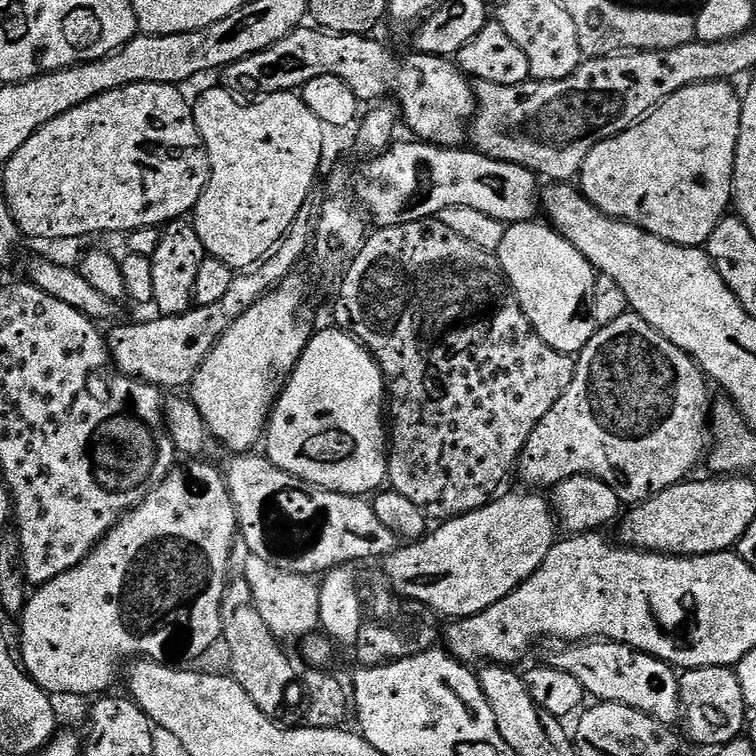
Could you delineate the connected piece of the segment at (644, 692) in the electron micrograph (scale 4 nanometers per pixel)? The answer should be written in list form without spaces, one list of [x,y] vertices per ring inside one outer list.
[[[612,640],[568,642],[557,648],[560,648],[557,652],[549,654],[547,667],[562,670],[582,682],[585,693],[593,701],[625,704],[669,726],[681,723],[680,676],[665,660],[656,660],[650,654]]]

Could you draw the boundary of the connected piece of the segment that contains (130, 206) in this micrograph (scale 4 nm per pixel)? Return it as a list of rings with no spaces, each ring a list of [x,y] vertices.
[[[127,84],[96,96],[90,102],[80,104],[74,110],[41,126],[2,168],[4,172],[2,186],[6,190],[12,217],[16,219],[21,233],[25,237],[33,236],[36,240],[76,240],[79,236],[90,235],[91,232],[127,234],[146,226],[160,228],[172,223],[173,220],[187,217],[195,209],[200,195],[204,193],[204,187],[208,185],[208,179],[212,177],[212,171],[208,161],[208,151],[204,149],[204,140],[200,137],[200,131],[192,113],[193,105],[180,92],[183,91],[174,84]]]

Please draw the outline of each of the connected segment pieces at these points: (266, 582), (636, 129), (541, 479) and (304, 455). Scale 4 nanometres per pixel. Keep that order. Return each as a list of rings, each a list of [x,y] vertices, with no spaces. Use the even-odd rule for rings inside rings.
[[[245,555],[242,574],[246,582],[250,582],[250,594],[254,594],[254,606],[258,606],[258,614],[266,626],[276,635],[277,640],[299,641],[305,636],[313,635],[320,628],[320,585],[311,576],[290,574],[286,570],[278,570],[278,566],[270,566],[270,562],[262,562],[262,558]]]
[[[719,80],[718,82],[706,82],[705,84],[695,84],[686,86],[678,90],[678,94],[670,94],[661,104],[657,104],[639,124],[594,146],[590,154],[580,167],[578,177],[578,187],[584,193],[584,197],[598,210],[602,210],[608,216],[613,216],[615,220],[624,220],[628,224],[638,226],[666,242],[674,242],[678,246],[690,246],[698,248],[707,245],[710,234],[714,234],[714,226],[729,215],[732,199],[732,175],[734,174],[734,158],[736,157],[736,147],[738,146],[738,130],[740,129],[740,106],[742,103],[741,93],[732,89],[731,83]]]
[[[629,310],[622,318],[610,322],[610,326],[597,328],[588,345],[575,357],[575,361],[574,382],[570,382],[570,386],[566,386],[566,394],[562,394],[562,398],[554,402],[554,410],[550,410],[550,414],[546,414],[546,418],[538,422],[534,434],[530,434],[522,450],[518,461],[518,476],[520,472],[521,478],[528,483],[525,485],[532,490],[548,490],[571,476],[593,476],[612,487],[614,494],[618,494],[621,505],[635,506],[644,500],[649,500],[651,496],[657,496],[659,492],[670,486],[687,481],[695,473],[692,471],[695,470],[696,463],[699,460],[701,463],[710,444],[710,399],[708,400],[710,386],[695,360],[678,346],[674,346],[674,342],[658,334],[658,330],[654,330],[654,326],[650,326],[641,316]]]
[[[331,327],[325,332],[317,331],[309,339],[302,358],[276,400],[276,407],[268,417],[266,455],[282,470],[316,488],[364,498],[375,493],[388,479],[390,440],[386,435],[384,375],[375,358],[357,342],[355,336],[339,327]]]

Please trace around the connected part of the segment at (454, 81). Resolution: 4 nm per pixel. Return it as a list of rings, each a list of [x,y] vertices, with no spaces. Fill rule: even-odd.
[[[301,26],[295,28],[282,42],[274,42],[266,50],[262,50],[253,56],[247,56],[241,60],[235,60],[223,69],[223,87],[233,94],[245,92],[248,98],[263,98],[275,92],[291,92],[303,88],[310,78],[322,78],[333,76],[342,78],[350,90],[354,90],[356,99],[361,102],[380,102],[388,95],[398,105],[402,113],[402,120],[408,123],[408,128],[413,132],[413,137],[429,144],[439,144],[446,148],[457,147],[460,132],[465,131],[466,125],[476,114],[476,94],[469,77],[460,71],[459,67],[451,59],[443,56],[425,56],[423,54],[411,54],[404,61],[400,61],[386,45],[371,35],[335,35],[329,31],[321,30],[316,26]]]

